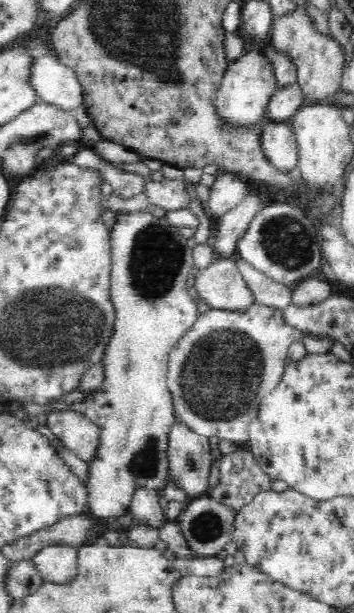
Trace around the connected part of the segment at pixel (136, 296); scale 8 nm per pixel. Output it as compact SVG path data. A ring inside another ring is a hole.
M139 210L139 212L129 212L129 214L119 214L113 228L110 229L109 243L111 247L111 272L110 272L110 299L115 307L115 320L112 328L113 335L106 346L106 351L103 354L102 363L103 371L105 371L105 380L99 388L91 391L86 402L71 404L71 410L82 413L88 420L91 420L100 431L99 449L97 450L94 459L88 463L89 465L89 480L87 480L87 504L89 504L89 518L95 518L99 524L107 526L107 522L112 520L115 525L115 518L119 516L127 516L130 513L131 500L134 492L138 488L149 488L151 490L163 490L165 485L172 481L168 472L168 460L166 455L168 444L168 430L172 428L172 423L177 420L174 412L173 402L171 401L171 393L167 388L167 356L171 349L176 345L179 337L187 332L187 329L192 327L198 316L197 305L193 301L191 294L185 284L191 276L190 272L194 266L193 257L191 255L192 243L188 234L180 228L171 226L166 217L155 218L149 210Z

